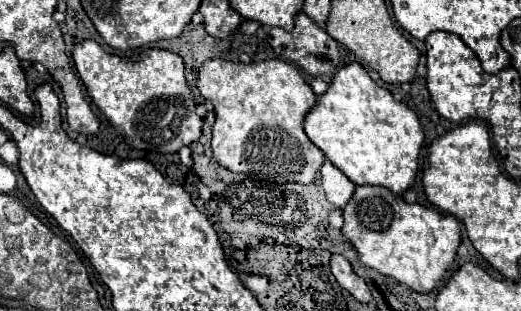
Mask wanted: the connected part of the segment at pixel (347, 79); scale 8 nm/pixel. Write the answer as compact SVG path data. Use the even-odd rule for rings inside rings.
M349 63L335 73L329 89L307 113L305 133L355 185L381 185L395 195L411 187L425 139L417 115L379 87L361 63Z

